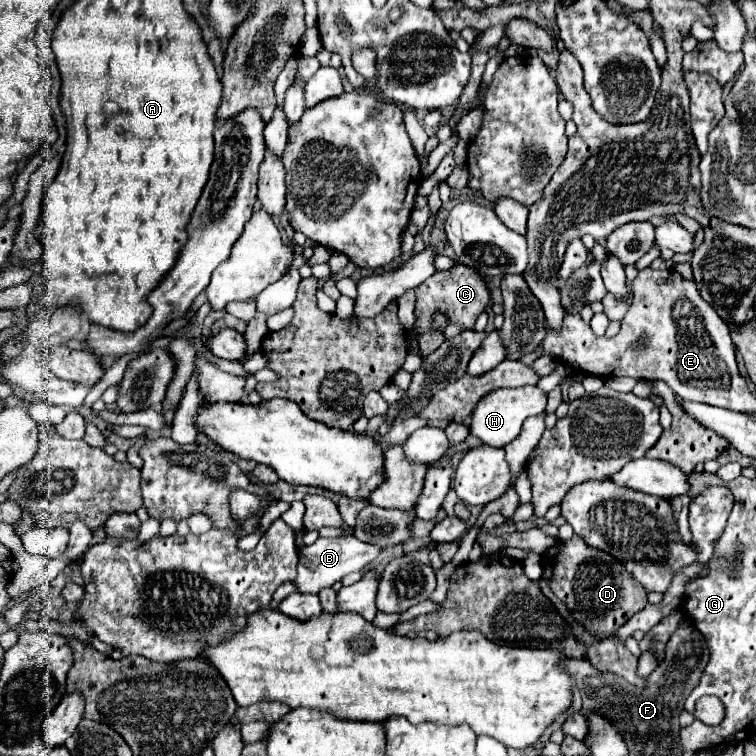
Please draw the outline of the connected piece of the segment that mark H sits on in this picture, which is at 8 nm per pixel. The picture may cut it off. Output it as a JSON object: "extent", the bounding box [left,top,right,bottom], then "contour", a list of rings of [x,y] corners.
{"extent":[470,386,546,448],"contour":[[[520,386],[520,388],[500,388],[496,392],[486,394],[474,408],[472,412],[472,422],[470,422],[470,434],[480,438],[482,444],[502,448],[508,442],[512,442],[522,428],[522,422],[528,416],[540,414],[546,408],[546,394],[536,388],[536,386]]]}

